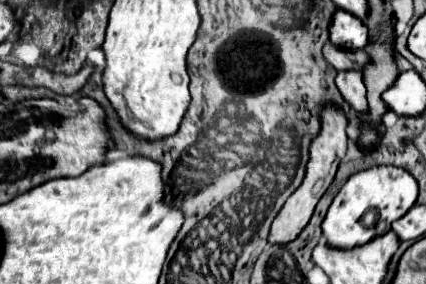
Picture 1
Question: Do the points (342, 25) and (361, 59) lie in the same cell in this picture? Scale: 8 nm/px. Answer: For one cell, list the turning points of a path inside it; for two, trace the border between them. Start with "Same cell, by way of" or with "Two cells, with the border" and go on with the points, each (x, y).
Two cells, with the border (329, 41), (331, 41), (335, 46), (338, 46), (339, 48), (345, 50), (364, 49)

